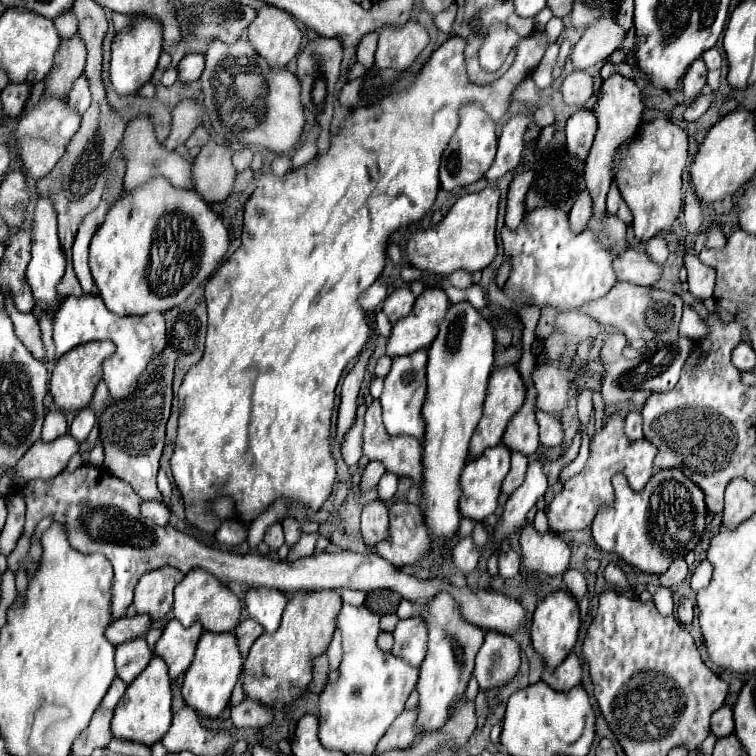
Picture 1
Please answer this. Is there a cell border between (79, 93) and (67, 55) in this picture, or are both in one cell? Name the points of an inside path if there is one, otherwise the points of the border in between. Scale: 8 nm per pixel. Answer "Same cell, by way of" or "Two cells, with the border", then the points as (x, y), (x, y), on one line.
Two cells, with the border (67, 100), (67, 94), (69, 94), (70, 89), (74, 84), (74, 81), (78, 79), (80, 75), (84, 74)

